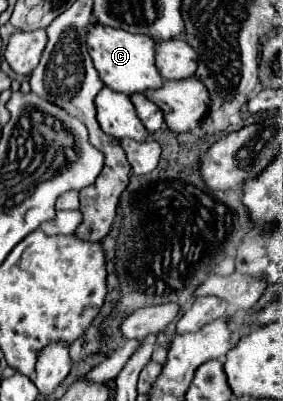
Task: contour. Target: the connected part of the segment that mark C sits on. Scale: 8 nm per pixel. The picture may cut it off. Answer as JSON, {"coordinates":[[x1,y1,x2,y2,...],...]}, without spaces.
{"coordinates":[[93,24,87,36,89,54,105,86,125,94,137,94,145,90,157,90,163,86,163,78,155,66,155,42,149,36,129,34,103,24]]}

